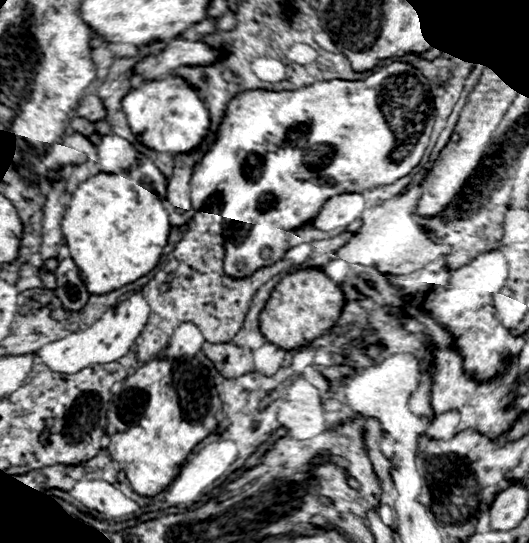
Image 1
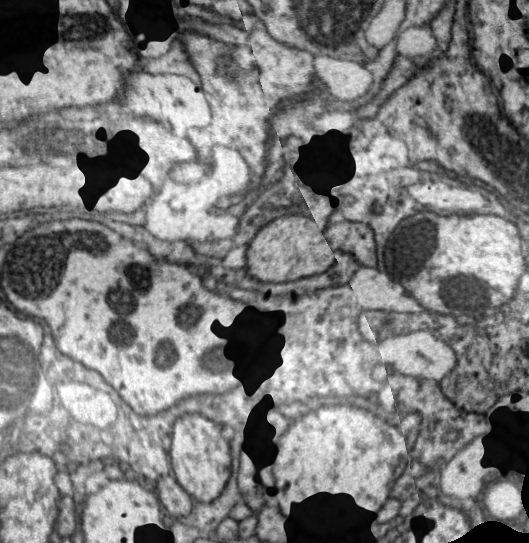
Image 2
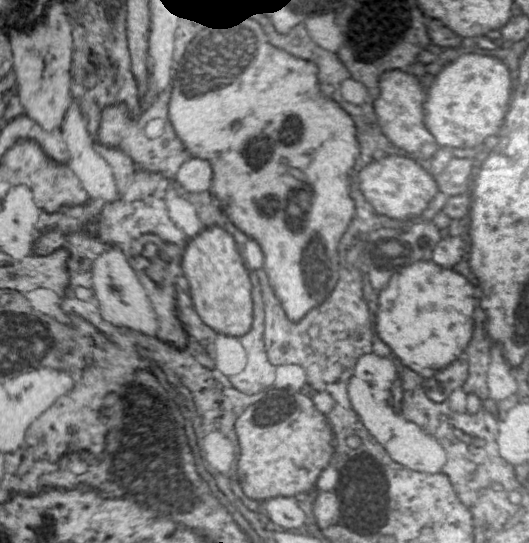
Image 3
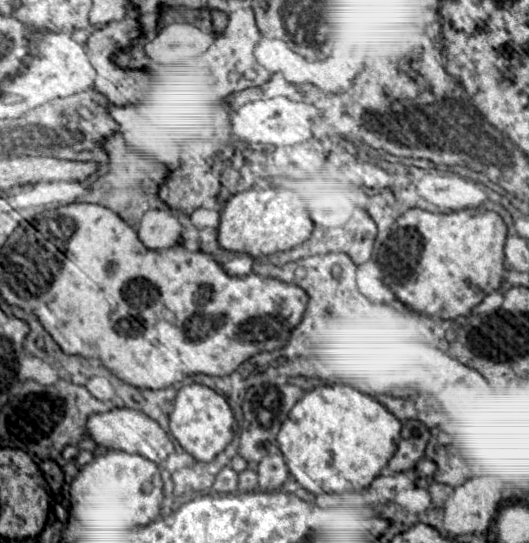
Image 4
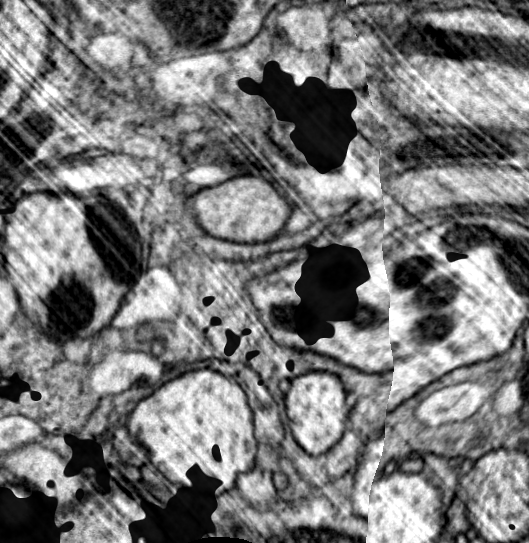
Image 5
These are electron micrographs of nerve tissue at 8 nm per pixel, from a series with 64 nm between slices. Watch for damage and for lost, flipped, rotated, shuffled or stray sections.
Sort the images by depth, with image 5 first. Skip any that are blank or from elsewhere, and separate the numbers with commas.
5, 2, 1, 4, 3

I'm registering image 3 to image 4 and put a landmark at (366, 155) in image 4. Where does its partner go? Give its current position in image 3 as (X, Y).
(184, 393)

